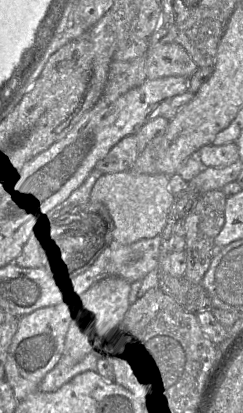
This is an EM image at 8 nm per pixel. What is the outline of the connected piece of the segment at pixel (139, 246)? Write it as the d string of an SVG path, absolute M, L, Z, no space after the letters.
M161 235L153 238L144 238L138 240L129 245L122 245L119 242L113 240L110 245L100 254L92 266L80 277L71 280L61 280L65 282L65 298L64 299L75 299L78 301L81 299L96 283L107 277L121 277L133 283L137 280L142 280L152 270L160 267L161 258L163 256L163 240Z

